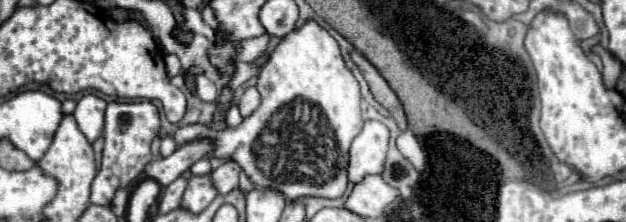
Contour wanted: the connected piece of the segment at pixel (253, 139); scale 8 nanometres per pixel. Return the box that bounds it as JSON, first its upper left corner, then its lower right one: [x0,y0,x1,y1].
[173,19,363,201]

